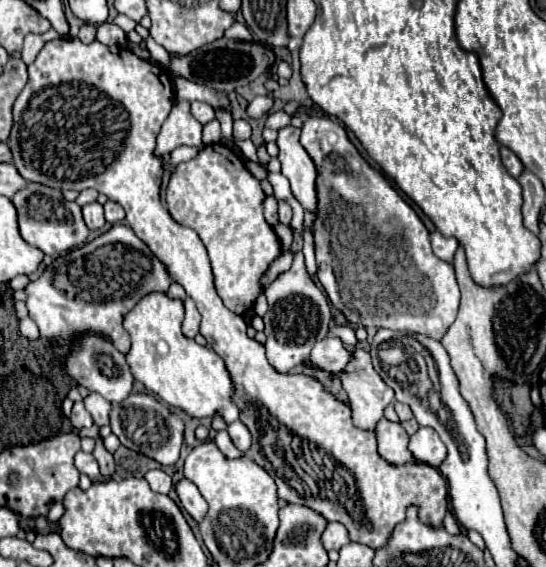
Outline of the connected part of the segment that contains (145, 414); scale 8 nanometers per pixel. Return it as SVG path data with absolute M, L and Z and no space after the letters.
M130 393L122 403L114 403L110 411L110 429L124 447L152 457L160 465L174 465L180 457L184 423L176 413L148 393Z

